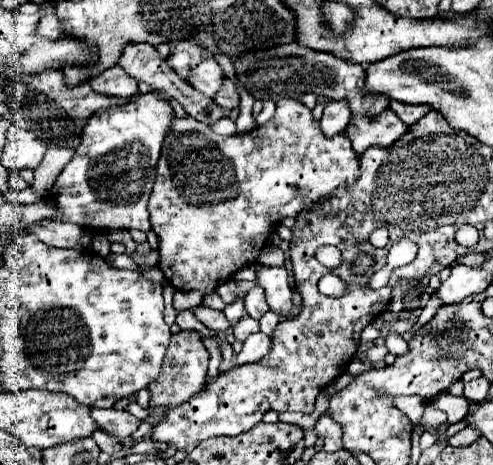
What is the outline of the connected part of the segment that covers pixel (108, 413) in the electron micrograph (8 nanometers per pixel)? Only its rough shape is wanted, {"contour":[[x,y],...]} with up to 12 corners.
{"contour":[[94,409],[92,419],[116,439],[140,425],[128,411]]}

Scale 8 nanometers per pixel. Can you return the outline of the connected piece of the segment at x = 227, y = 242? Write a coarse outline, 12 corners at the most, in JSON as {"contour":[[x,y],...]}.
{"contour":[[286,97],[230,137],[174,119],[158,267],[212,293],[360,157]]}

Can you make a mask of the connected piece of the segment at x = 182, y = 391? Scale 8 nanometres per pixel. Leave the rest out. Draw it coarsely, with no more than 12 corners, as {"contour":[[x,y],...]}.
{"contour":[[198,331],[172,335],[150,405],[176,407],[206,385]]}

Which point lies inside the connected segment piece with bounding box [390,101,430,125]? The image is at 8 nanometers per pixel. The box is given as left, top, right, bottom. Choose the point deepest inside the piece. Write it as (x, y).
(409, 114)

